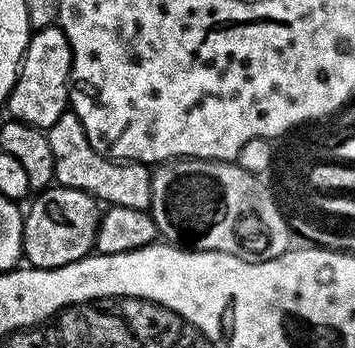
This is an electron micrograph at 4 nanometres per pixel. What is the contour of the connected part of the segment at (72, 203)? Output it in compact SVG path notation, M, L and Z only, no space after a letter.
M60 184L42 190L36 197L39 198L31 206L26 206L23 219L23 257L26 264L37 269L56 269L92 256L101 216L95 198L85 191Z

